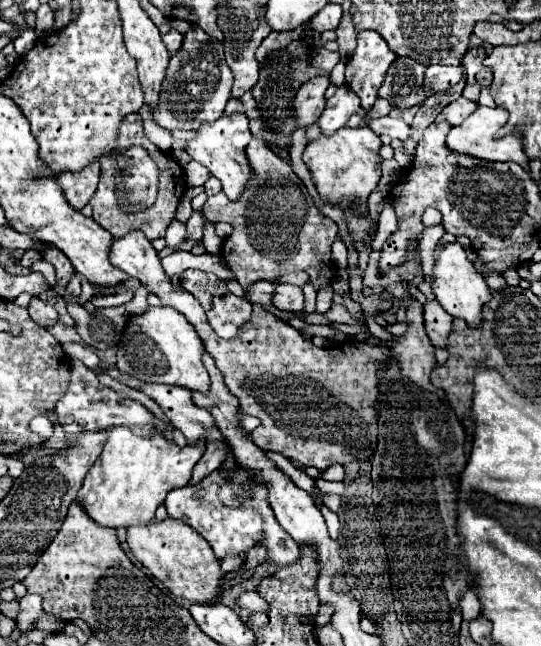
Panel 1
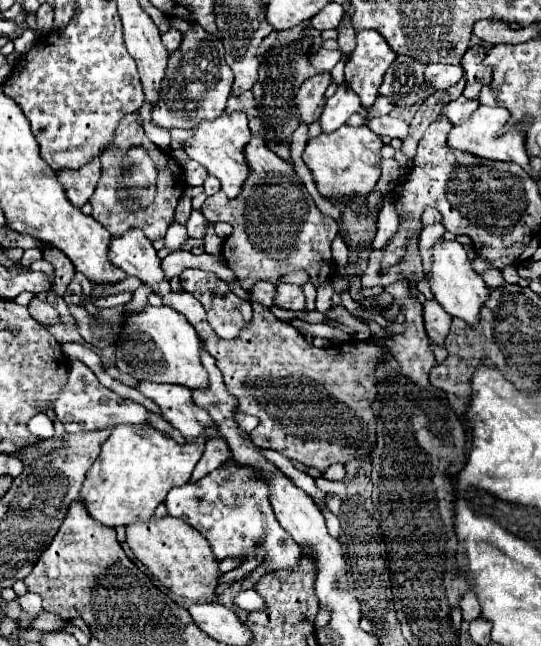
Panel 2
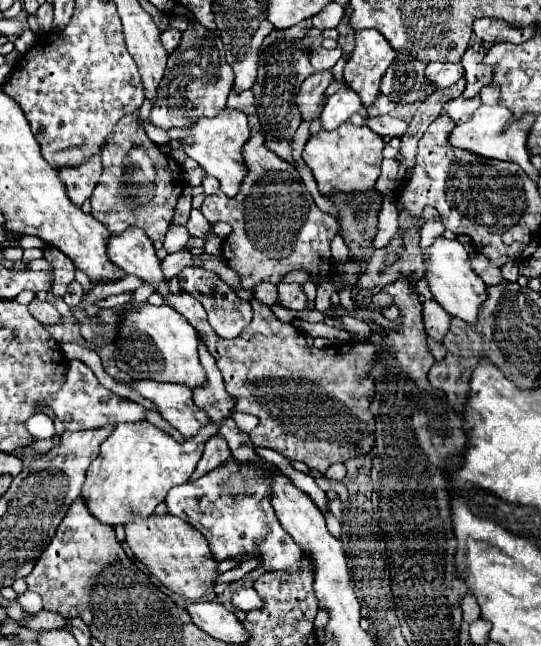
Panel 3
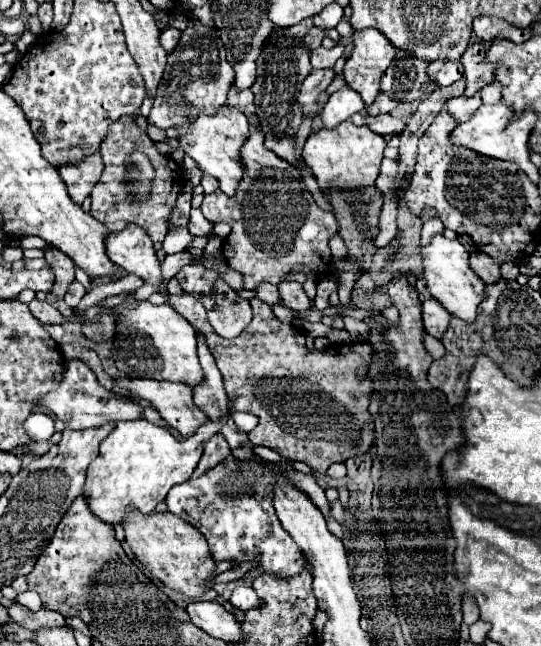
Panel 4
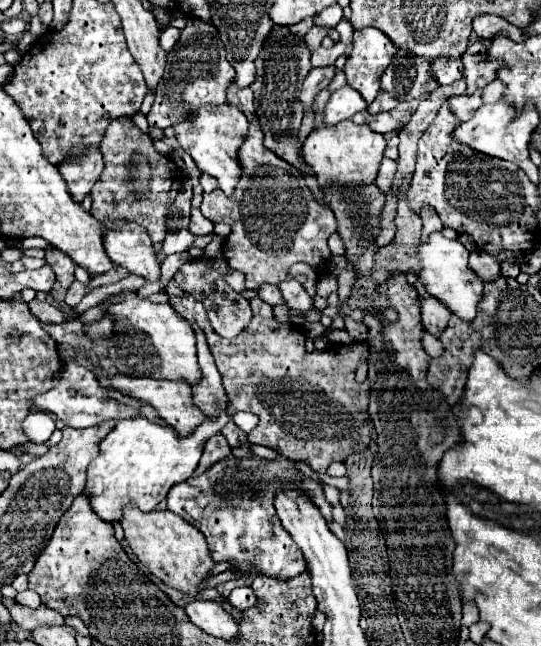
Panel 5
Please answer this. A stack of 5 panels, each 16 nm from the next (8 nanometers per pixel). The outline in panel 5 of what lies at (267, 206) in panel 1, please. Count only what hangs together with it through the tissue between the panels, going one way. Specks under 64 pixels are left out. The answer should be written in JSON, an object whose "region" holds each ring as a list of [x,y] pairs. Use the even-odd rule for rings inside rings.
{"region":[[[252,122],[246,140],[240,146],[240,166],[244,170],[244,176],[240,178],[236,192],[232,196],[226,196],[224,192],[214,190],[210,194],[204,194],[204,200],[200,206],[202,214],[208,220],[226,222],[232,226],[230,236],[224,240],[224,252],[222,254],[228,260],[232,270],[238,270],[246,276],[244,284],[248,290],[256,290],[264,282],[268,282],[268,284],[282,282],[286,278],[290,266],[296,262],[304,262],[304,264],[312,266],[318,274],[324,274],[326,262],[330,260],[328,238],[336,232],[336,218],[334,218],[332,210],[324,210],[322,206],[316,204],[312,192],[304,184],[300,170],[290,166],[286,160],[278,158],[268,148],[264,148],[262,140],[264,140],[264,134],[260,130],[260,124]]]}

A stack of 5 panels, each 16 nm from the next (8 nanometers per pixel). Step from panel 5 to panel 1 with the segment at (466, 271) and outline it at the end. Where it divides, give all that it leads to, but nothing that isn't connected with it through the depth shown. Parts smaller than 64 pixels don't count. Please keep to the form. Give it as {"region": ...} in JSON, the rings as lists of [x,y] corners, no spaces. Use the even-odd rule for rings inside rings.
{"region":[[[458,242],[448,244],[442,250],[436,250],[432,290],[436,294],[436,300],[446,308],[446,312],[450,316],[458,316],[466,320],[470,328],[478,328],[482,324],[482,308],[488,300],[492,300],[492,290],[488,288],[484,274],[478,272],[472,262],[468,262],[466,252]]]}

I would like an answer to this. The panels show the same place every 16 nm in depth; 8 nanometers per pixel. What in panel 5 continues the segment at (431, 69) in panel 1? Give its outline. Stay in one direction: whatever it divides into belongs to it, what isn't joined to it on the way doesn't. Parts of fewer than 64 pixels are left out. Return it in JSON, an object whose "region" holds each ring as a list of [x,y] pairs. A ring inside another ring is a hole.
{"region":[[[434,60],[430,64],[430,76],[440,86],[448,86],[462,78],[462,62],[460,60]]]}

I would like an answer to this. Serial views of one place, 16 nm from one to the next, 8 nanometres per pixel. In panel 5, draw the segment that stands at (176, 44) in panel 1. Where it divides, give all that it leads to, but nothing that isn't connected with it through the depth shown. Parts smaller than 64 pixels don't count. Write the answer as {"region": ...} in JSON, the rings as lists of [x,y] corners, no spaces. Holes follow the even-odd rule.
{"region":[[[166,26],[166,28],[162,30],[162,34],[160,34],[160,46],[162,46],[166,52],[170,52],[170,50],[176,46],[178,38],[180,38],[180,30],[174,28],[174,26]]]}

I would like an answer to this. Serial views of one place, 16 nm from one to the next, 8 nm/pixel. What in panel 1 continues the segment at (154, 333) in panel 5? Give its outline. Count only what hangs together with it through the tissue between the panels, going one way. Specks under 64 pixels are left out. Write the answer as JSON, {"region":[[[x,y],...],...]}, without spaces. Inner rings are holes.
{"region":[[[150,306],[146,314],[132,318],[124,330],[116,366],[142,382],[182,386],[190,388],[190,392],[208,392],[210,376],[202,364],[202,352],[204,344],[200,336],[180,312],[166,306]]]}

